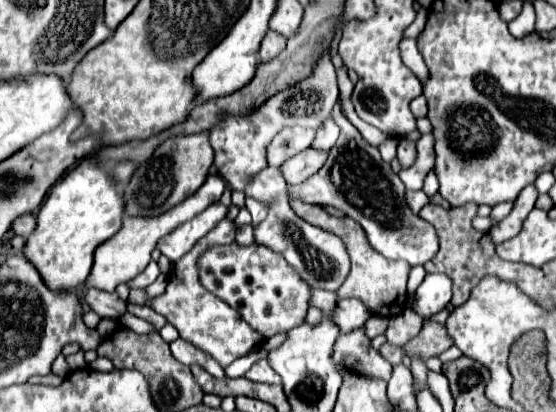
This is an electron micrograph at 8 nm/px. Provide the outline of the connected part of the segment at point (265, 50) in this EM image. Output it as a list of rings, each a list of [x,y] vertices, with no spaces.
[[[268,30],[260,46],[260,60],[272,60],[274,56],[278,56],[278,52],[282,52],[282,48],[286,48],[286,38],[276,34],[274,30]]]

